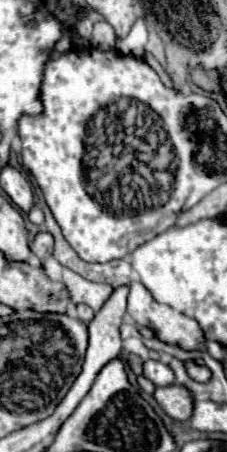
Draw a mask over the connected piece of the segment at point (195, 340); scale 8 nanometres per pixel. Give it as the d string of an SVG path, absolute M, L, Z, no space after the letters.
M141 283L129 285L127 313L135 323L153 329L165 343L179 345L183 349L205 349L207 341L203 339L203 331L195 327L195 319L157 303Z

